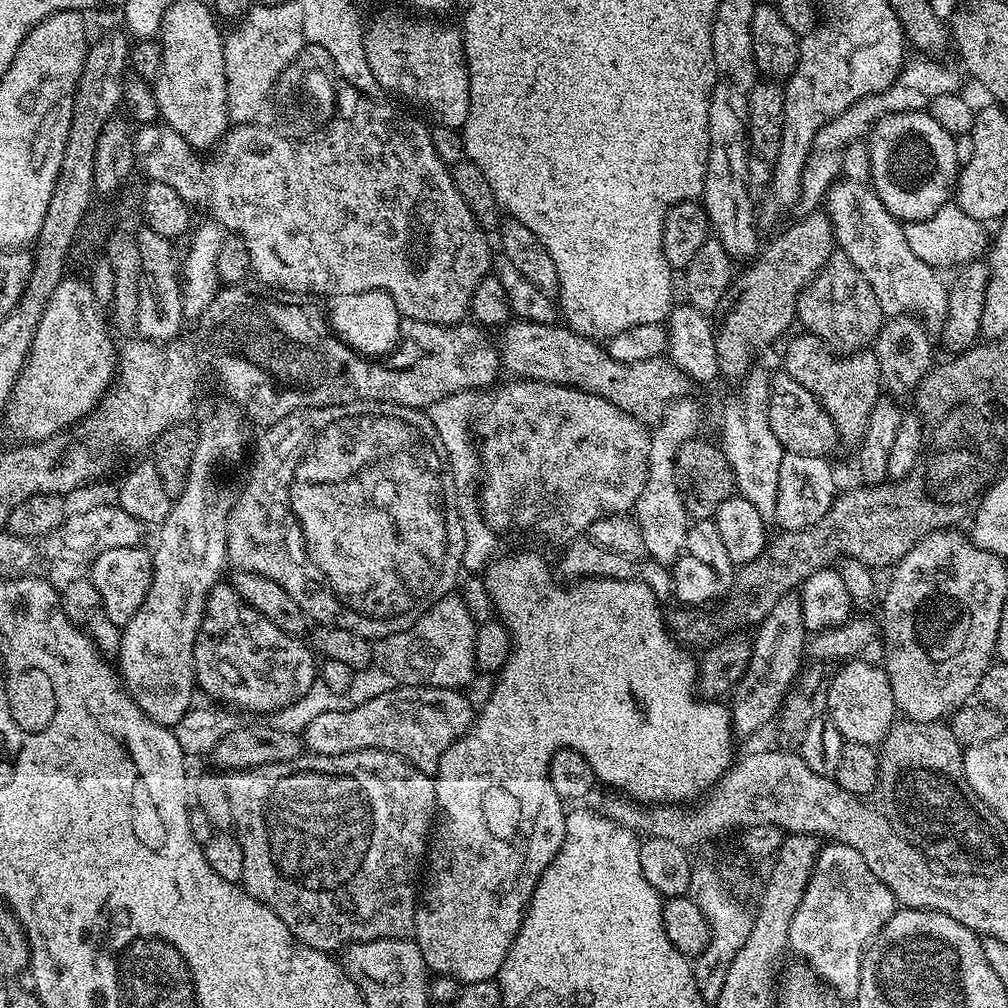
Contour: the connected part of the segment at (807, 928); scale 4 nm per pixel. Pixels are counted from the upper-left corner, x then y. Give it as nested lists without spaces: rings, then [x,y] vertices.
[[[828,842],[816,855],[806,894],[802,894],[802,902],[790,922],[788,947],[800,955],[797,957],[811,968],[825,989],[852,1002],[858,994],[858,978],[862,978],[864,949],[896,911],[896,896],[866,866],[862,854],[849,844]]]

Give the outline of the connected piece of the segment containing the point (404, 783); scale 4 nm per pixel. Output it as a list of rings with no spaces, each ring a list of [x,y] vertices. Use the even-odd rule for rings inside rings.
[[[367,748],[361,752],[347,752],[337,756],[301,754],[297,760],[290,762],[249,768],[246,772],[229,772],[224,776],[224,785],[230,798],[230,810],[234,813],[232,826],[238,833],[242,846],[242,887],[258,903],[273,912],[284,923],[286,930],[290,930],[293,938],[319,952],[336,954],[349,944],[361,944],[371,940],[407,940],[415,933],[418,881],[426,864],[434,821],[438,816],[436,782],[429,773],[418,770],[392,752]]]

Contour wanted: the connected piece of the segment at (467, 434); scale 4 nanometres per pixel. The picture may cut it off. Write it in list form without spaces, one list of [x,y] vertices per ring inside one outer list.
[[[459,392],[450,394],[438,402],[434,402],[426,409],[432,428],[438,430],[440,448],[446,457],[446,464],[452,467],[450,478],[456,487],[456,503],[454,507],[461,516],[462,529],[465,530],[465,553],[462,554],[460,567],[466,573],[483,573],[488,565],[492,563],[496,552],[496,540],[498,533],[488,527],[484,515],[480,513],[480,501],[474,495],[478,488],[480,478],[480,453],[474,443],[474,407],[472,408],[471,392]]]

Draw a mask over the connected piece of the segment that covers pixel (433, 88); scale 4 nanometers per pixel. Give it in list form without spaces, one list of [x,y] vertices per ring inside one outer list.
[[[380,12],[372,20],[372,25],[364,28],[364,49],[366,62],[370,62],[370,70],[374,78],[378,78],[378,86],[385,93],[397,96],[416,108],[425,112],[429,121],[442,128],[463,129],[466,118],[470,114],[470,82],[468,68],[464,65],[464,38],[459,27],[451,28],[436,18],[416,18],[407,20],[396,12]]]

